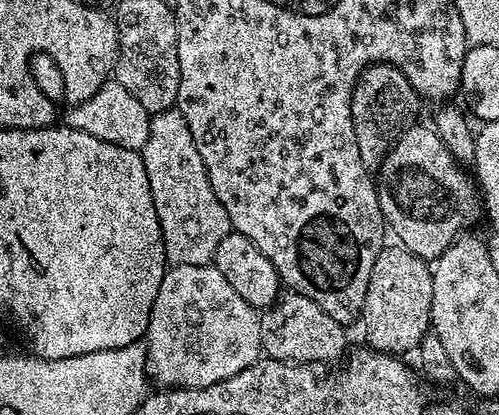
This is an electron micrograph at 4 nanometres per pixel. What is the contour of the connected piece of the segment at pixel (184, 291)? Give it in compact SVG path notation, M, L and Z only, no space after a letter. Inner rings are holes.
M175 264L167 267L160 282L160 291L156 293L156 302L152 302L152 314L144 337L149 379L167 389L190 388L211 386L214 382L224 382L225 379L240 374L263 355L258 317L256 309L244 302L244 298L240 298L236 290L232 290L228 278L224 278L218 268L210 264Z

